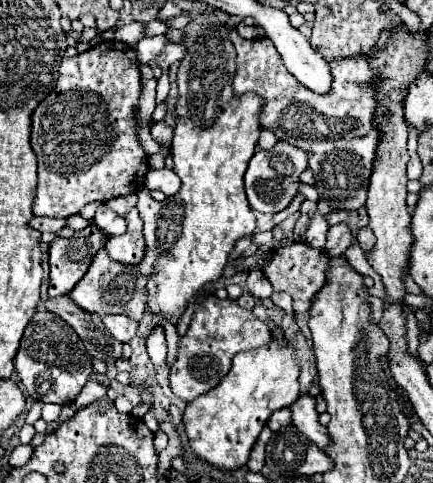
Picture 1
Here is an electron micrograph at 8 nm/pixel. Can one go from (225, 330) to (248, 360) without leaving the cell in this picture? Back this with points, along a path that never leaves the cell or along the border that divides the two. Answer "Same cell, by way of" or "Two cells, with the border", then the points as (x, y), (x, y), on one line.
Two cells, with the border (205, 394), (217, 387), (225, 378), (225, 375), (231, 370), (233, 357), (237, 353), (267, 345), (267, 343), (270, 343), (271, 335)

